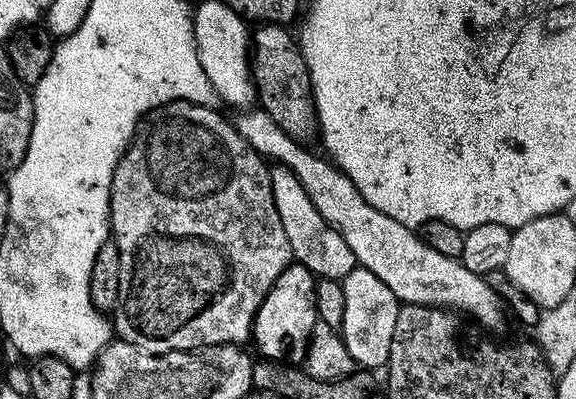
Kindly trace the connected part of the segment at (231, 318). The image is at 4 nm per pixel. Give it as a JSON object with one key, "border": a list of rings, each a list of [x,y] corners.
{"border":[[[167,102],[157,110],[144,115],[136,128],[132,143],[116,166],[110,188],[110,238],[118,248],[118,300],[114,311],[114,330],[119,341],[134,344],[150,354],[168,354],[172,350],[198,350],[207,346],[244,344],[249,341],[252,321],[266,292],[278,276],[293,261],[290,240],[282,228],[278,208],[274,208],[272,171],[260,153],[212,106],[199,106],[196,102]]]}

